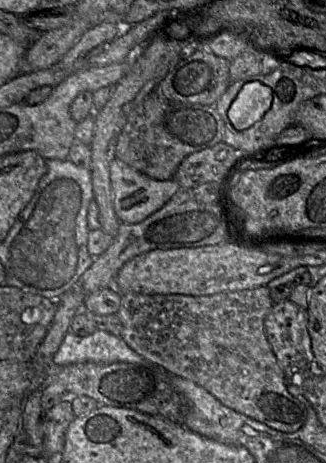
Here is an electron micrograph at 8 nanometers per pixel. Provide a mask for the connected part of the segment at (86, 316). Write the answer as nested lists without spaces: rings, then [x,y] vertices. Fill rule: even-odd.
[[[82,309],[71,320],[69,327],[69,332],[80,337],[89,336],[96,330],[103,330],[122,338],[123,325],[117,314],[98,315]]]

